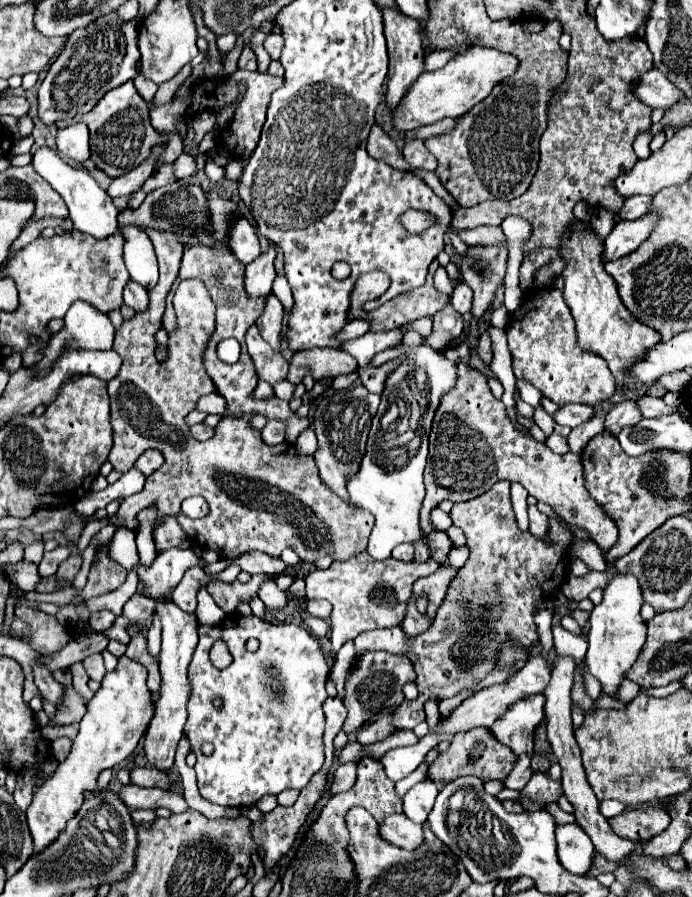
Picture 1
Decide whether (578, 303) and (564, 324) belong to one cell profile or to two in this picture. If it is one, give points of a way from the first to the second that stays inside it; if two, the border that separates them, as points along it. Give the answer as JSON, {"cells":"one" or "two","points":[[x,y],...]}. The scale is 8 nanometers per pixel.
{"cells":"two","points":[[562,290],[563,298],[576,322],[578,345],[582,349],[593,351],[605,359],[609,370],[615,377],[616,385]]}

